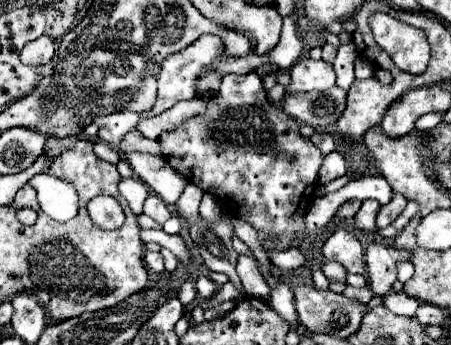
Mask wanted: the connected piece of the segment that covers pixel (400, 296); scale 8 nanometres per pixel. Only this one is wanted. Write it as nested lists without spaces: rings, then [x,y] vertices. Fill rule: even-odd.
[[[390,291],[388,295],[382,297],[384,307],[388,307],[392,313],[396,315],[406,315],[406,317],[414,317],[416,315],[416,307],[420,305],[414,297],[408,297],[406,293],[394,293]]]

